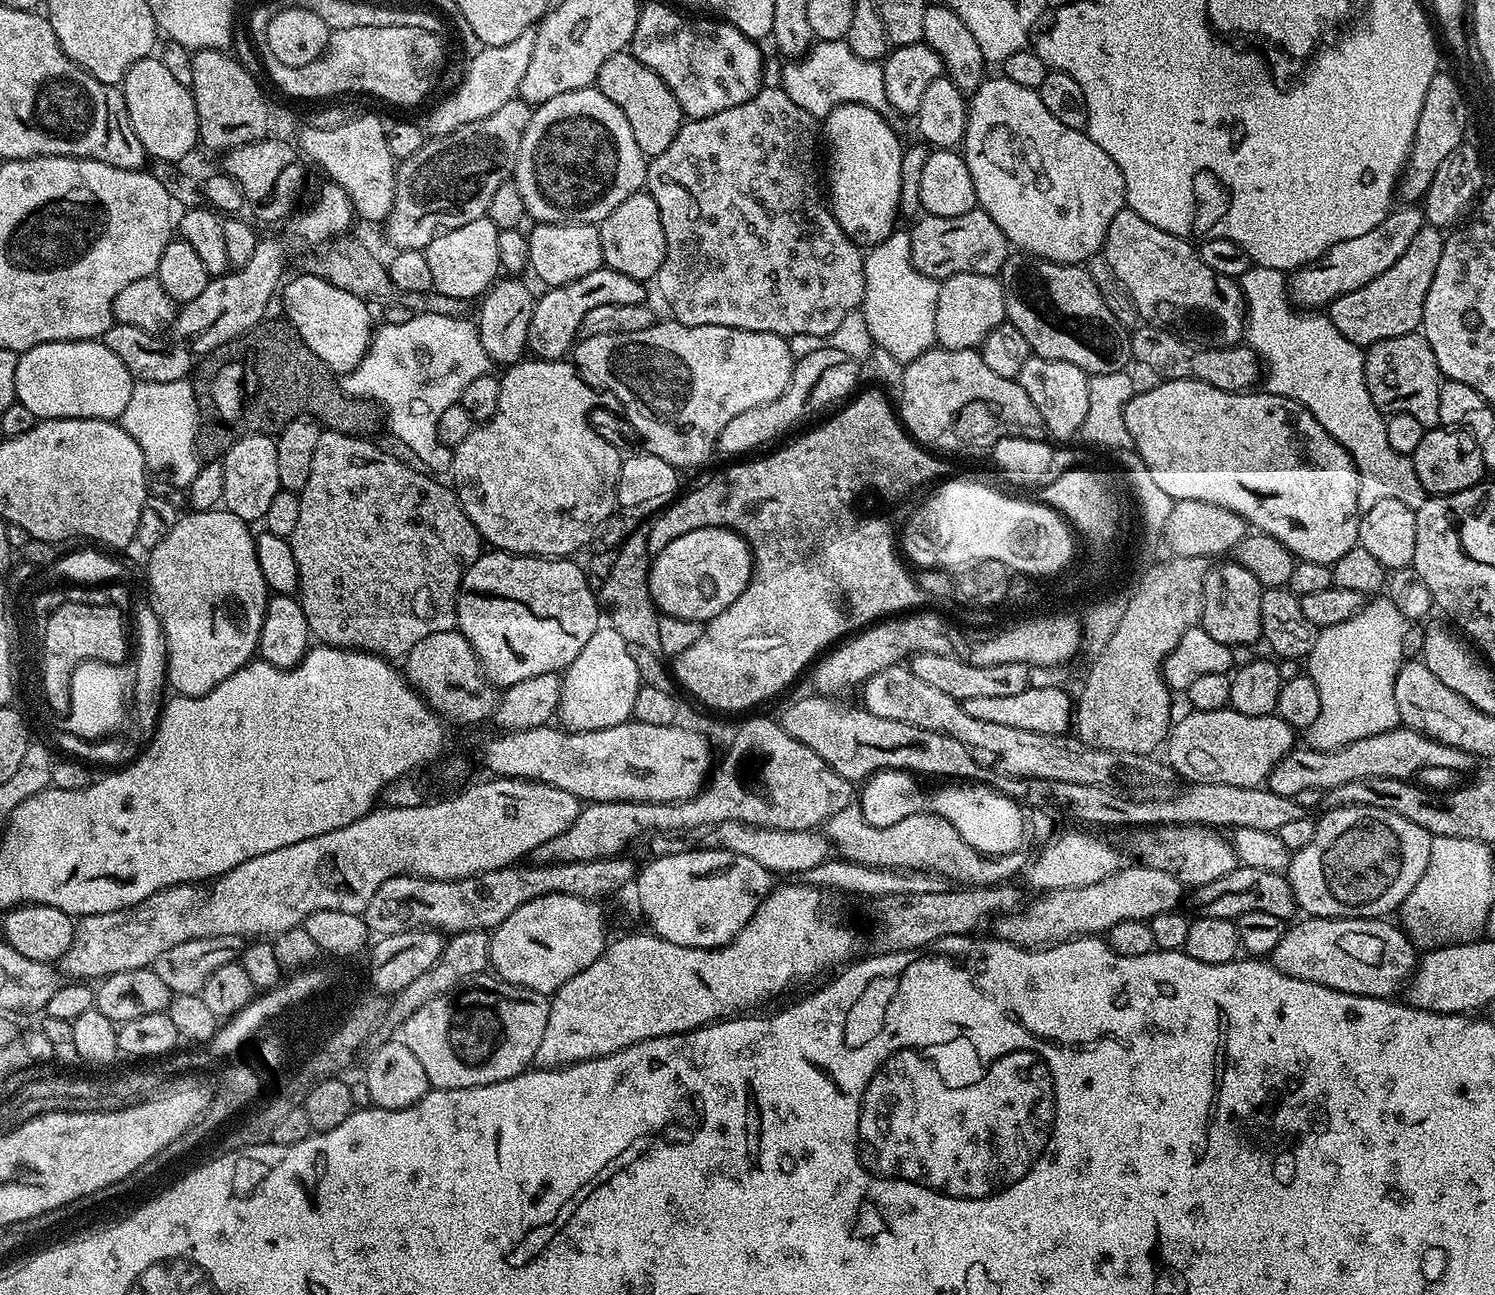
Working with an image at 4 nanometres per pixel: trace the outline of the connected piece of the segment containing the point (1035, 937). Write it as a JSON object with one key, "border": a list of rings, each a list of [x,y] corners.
{"border":[[[1139,862],[1133,864],[1133,868],[1122,866],[1114,874],[1102,878],[1102,882],[1094,882],[1090,886],[1059,888],[1037,895],[1040,897],[1033,904],[1031,901],[1023,910],[995,921],[995,935],[1020,948],[1043,948],[1078,936],[1107,933],[1118,922],[1147,922],[1158,914],[1175,912],[1181,907],[1180,899],[1186,896],[1185,885],[1164,870],[1154,870],[1149,864]]]}

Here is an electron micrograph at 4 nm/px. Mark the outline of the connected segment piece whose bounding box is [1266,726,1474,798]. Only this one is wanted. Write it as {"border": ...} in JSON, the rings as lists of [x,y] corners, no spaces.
{"border":[[[1397,726],[1385,732],[1370,734],[1370,738],[1358,738],[1358,742],[1350,742],[1344,748],[1329,752],[1317,752],[1307,746],[1293,747],[1276,763],[1274,770],[1270,770],[1266,787],[1274,794],[1295,798],[1302,794],[1302,790],[1327,790],[1342,786],[1342,782],[1354,782],[1354,778],[1381,776],[1406,780],[1415,777],[1415,772],[1424,772],[1427,768],[1449,768],[1452,772],[1464,772],[1471,764],[1474,764],[1474,758],[1469,752],[1431,740],[1412,728]]]}

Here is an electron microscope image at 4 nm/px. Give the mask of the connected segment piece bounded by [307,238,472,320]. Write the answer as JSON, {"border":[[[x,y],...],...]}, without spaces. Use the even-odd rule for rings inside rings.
{"border":[[[341,239],[339,242],[329,243],[321,252],[322,256],[314,259],[307,271],[316,277],[338,286],[339,289],[349,290],[358,298],[362,298],[370,306],[385,308],[390,305],[402,305],[413,315],[437,314],[448,318],[467,319],[471,313],[471,301],[462,298],[453,298],[448,294],[442,294],[435,289],[430,291],[402,290],[400,286],[390,281],[385,263],[374,256],[373,252],[364,244],[356,240]]]}

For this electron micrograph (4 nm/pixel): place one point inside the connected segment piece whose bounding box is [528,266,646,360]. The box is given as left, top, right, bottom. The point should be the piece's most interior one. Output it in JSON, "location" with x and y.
{"location":[556,318]}

